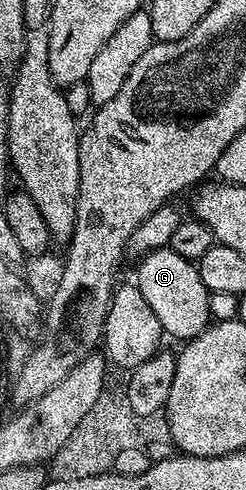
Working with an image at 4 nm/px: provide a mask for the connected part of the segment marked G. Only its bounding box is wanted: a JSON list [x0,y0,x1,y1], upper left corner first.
[135,247,209,341]

